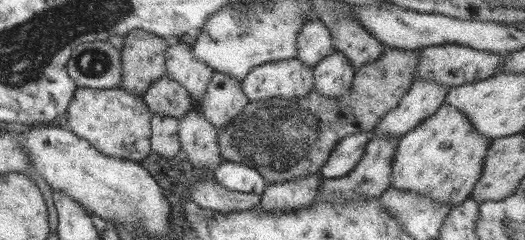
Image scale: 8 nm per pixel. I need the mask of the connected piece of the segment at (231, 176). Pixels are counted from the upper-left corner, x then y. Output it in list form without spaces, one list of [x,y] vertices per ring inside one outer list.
[[[225,160],[212,177],[228,190],[253,194],[255,197],[263,195],[268,186],[264,177],[255,168]]]

